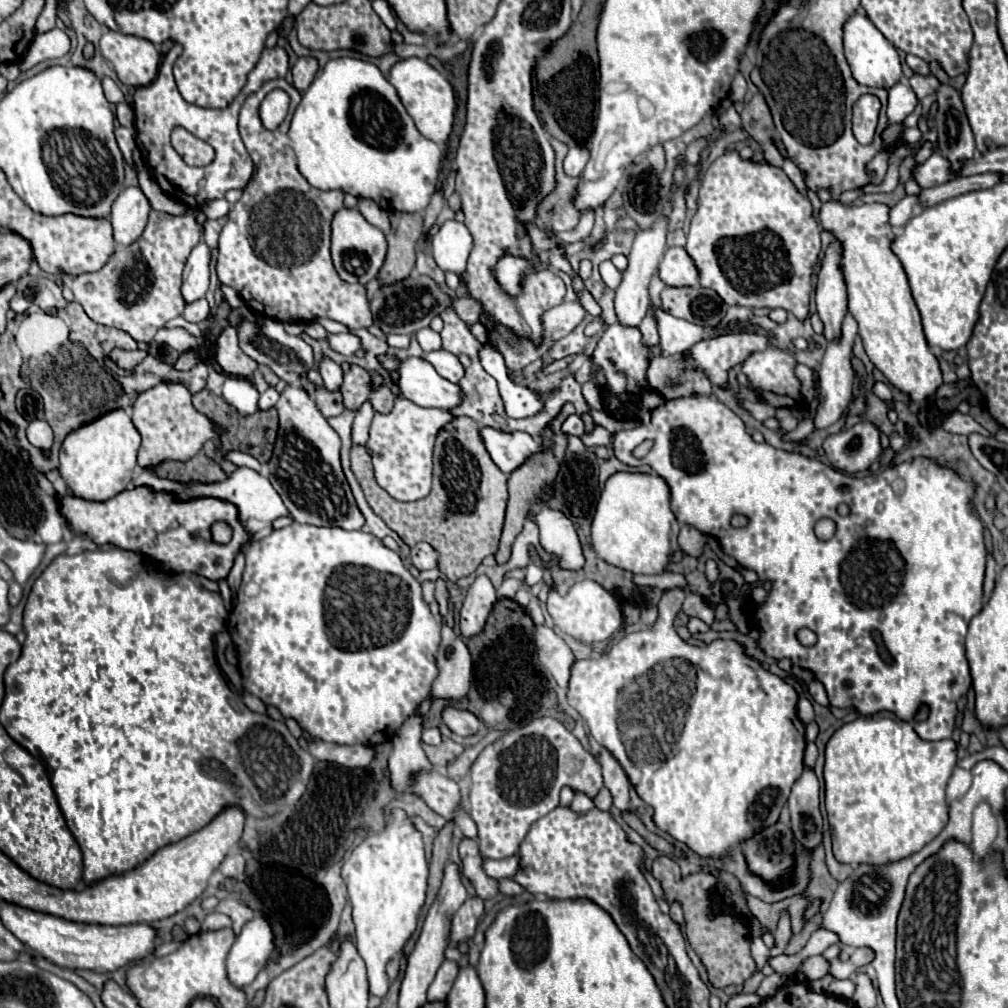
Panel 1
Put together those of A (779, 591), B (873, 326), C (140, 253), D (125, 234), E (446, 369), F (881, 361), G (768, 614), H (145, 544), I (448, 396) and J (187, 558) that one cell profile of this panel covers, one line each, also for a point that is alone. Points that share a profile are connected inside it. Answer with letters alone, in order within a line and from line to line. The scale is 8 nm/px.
A G
B F
C
D
E
H J
I

